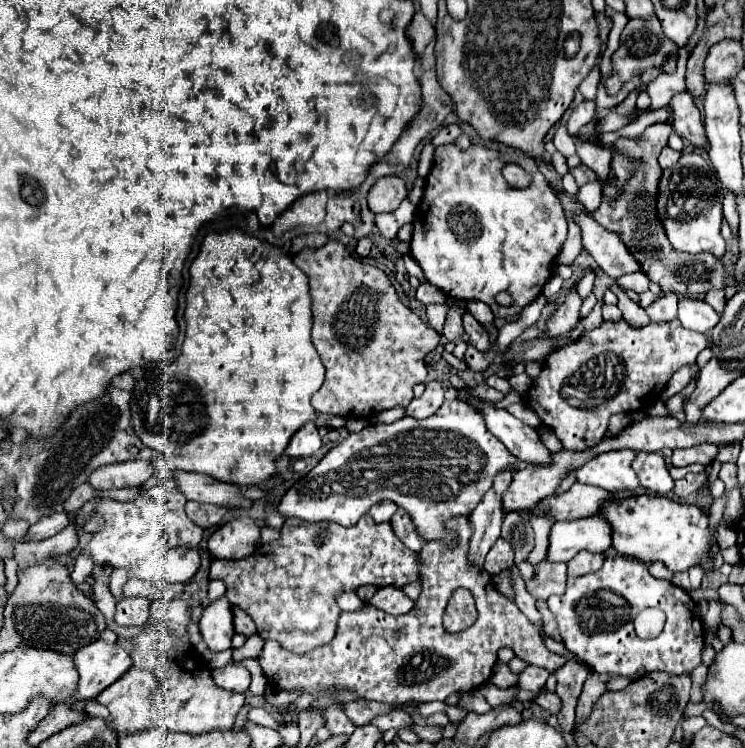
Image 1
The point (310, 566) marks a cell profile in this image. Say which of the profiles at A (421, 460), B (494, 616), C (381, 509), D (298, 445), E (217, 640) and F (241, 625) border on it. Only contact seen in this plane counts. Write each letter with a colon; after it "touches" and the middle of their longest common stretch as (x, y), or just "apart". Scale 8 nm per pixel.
A: touches (345, 525)
B: touches (310, 650)
C: touches (376, 521)
D: apart
E: touches (228, 599)
F: touches (247, 614)

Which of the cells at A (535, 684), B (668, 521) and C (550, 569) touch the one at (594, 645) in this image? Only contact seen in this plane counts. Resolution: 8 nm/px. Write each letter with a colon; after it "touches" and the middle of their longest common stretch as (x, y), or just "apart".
A: apart
B: touches (634, 558)
C: touches (560, 594)

